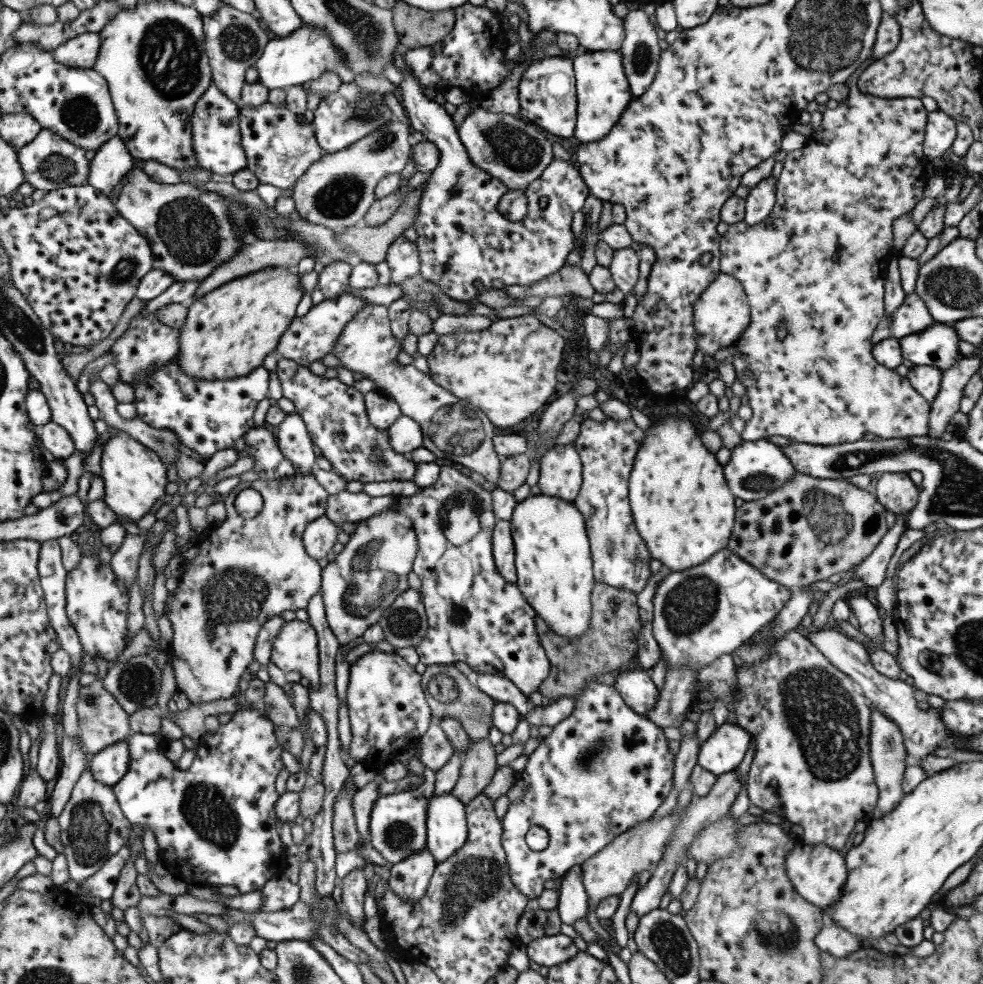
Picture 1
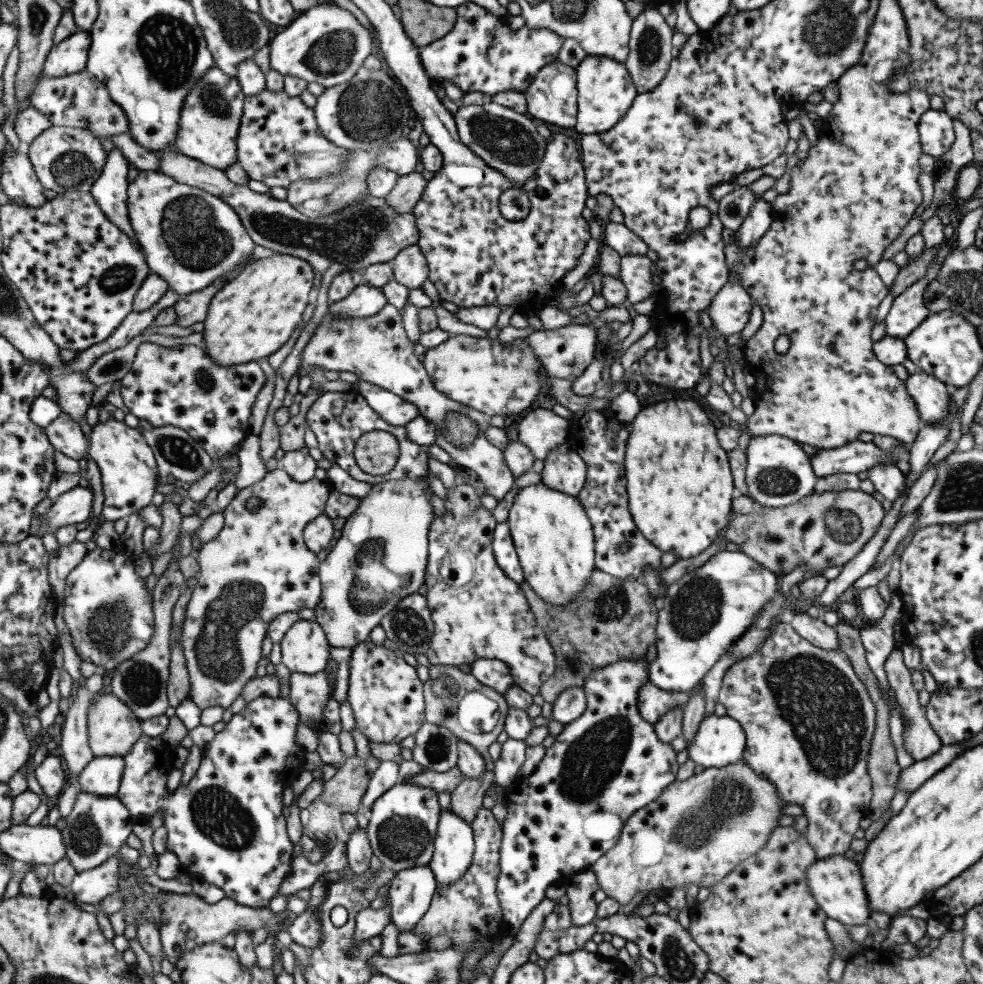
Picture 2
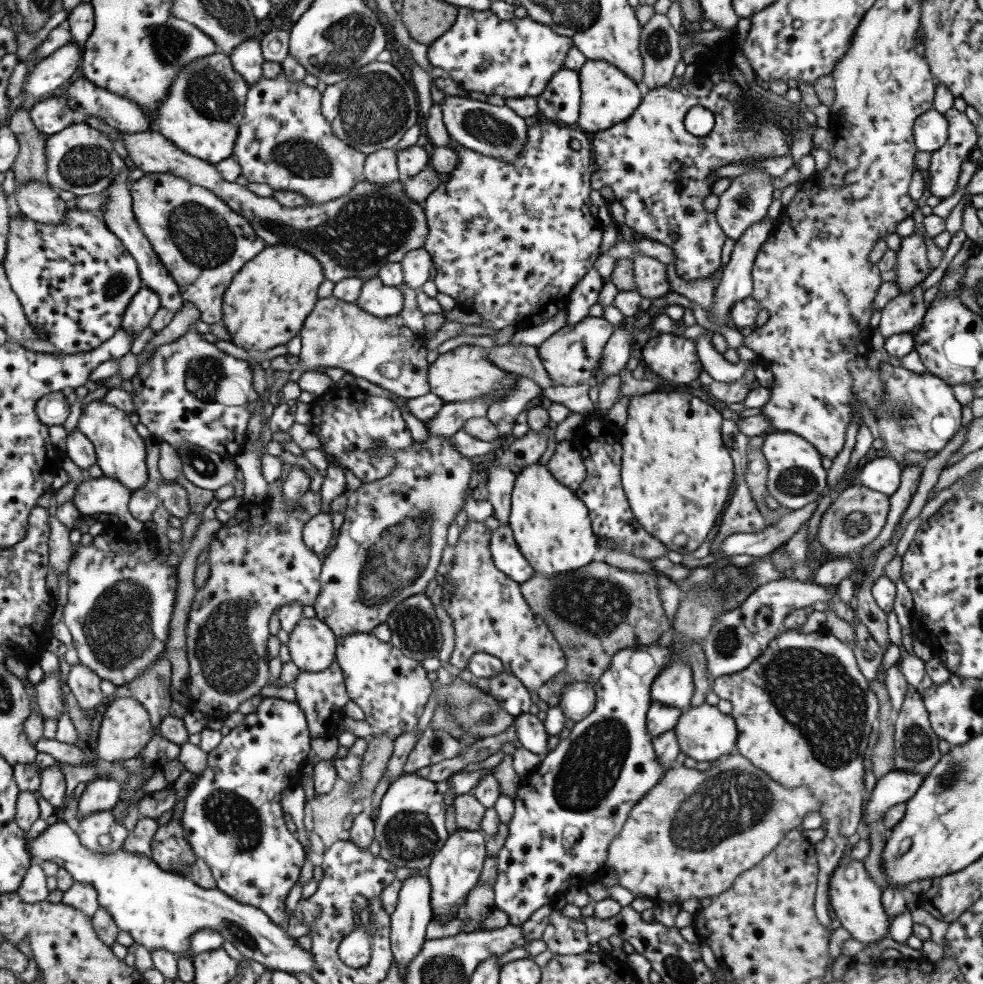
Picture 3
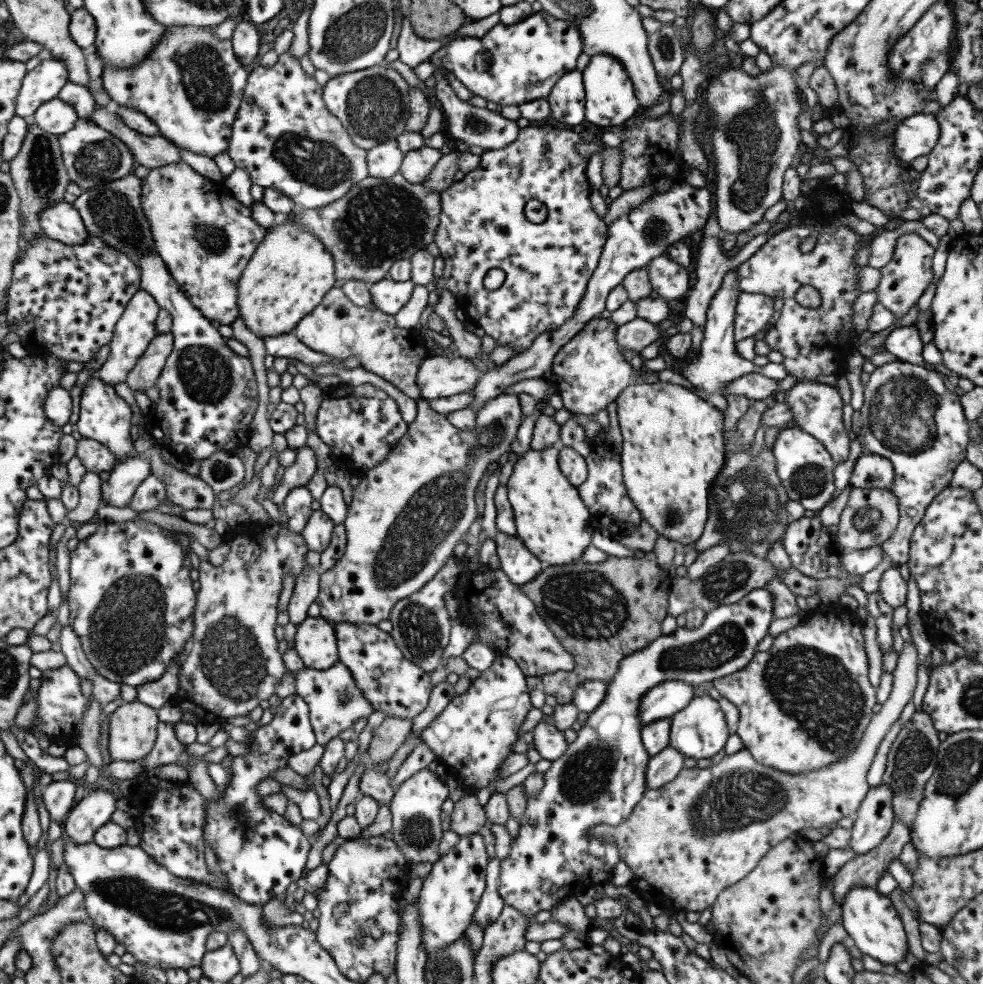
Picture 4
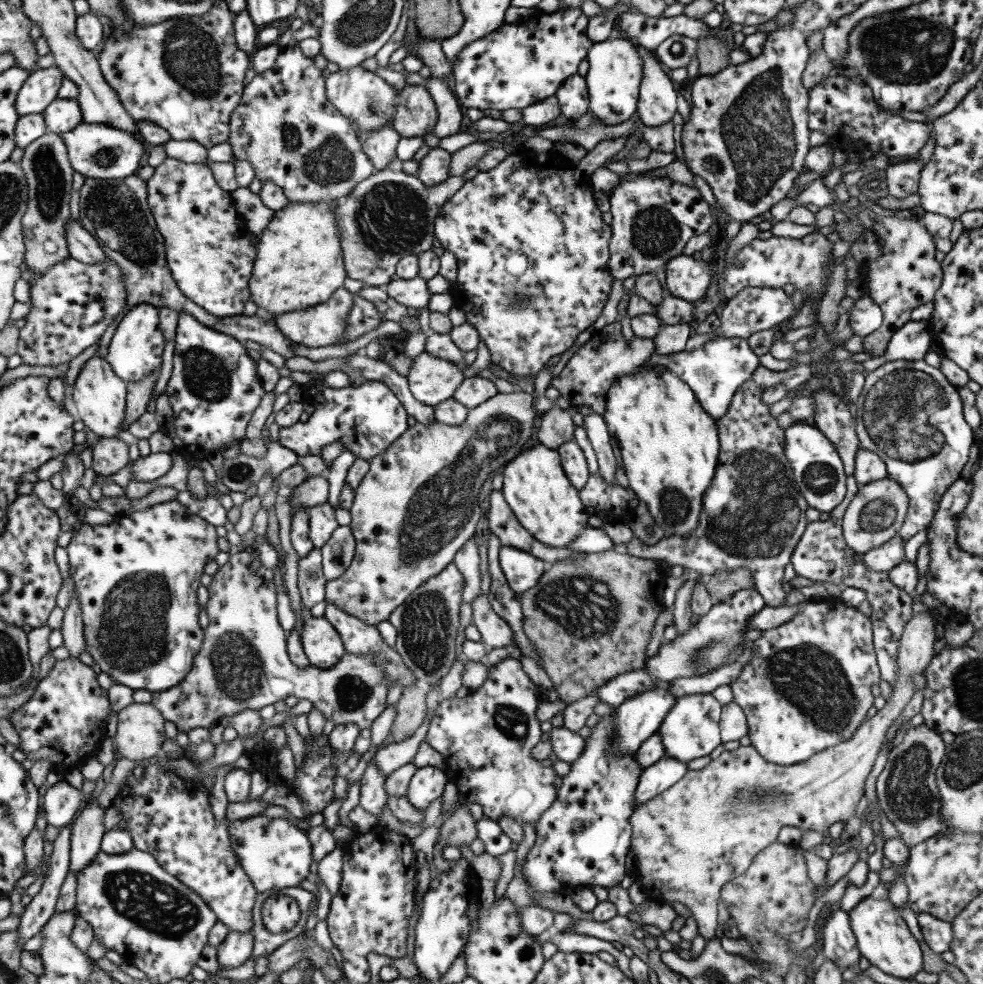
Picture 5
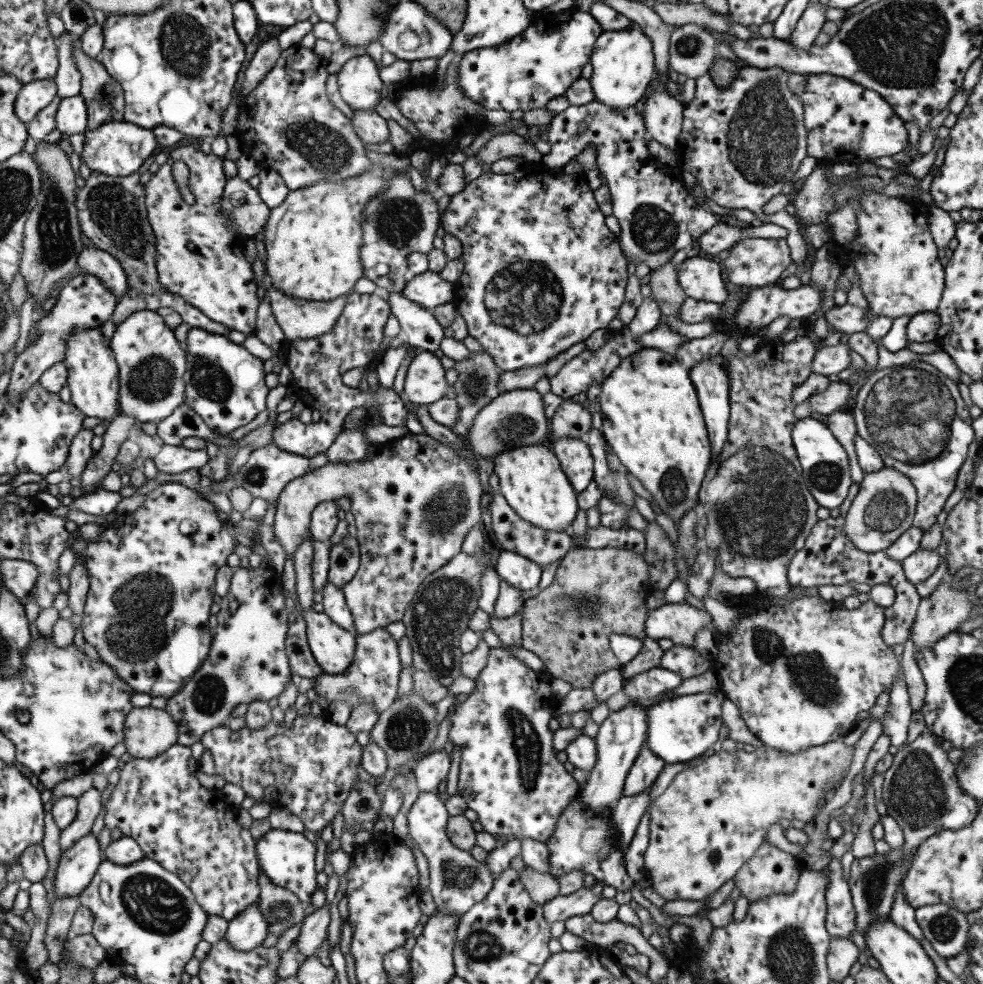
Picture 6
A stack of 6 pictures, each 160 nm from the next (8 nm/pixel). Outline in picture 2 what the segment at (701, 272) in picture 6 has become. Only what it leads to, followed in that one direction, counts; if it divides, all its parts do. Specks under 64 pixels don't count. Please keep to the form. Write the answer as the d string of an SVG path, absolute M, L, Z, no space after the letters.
M625 255L620 258L618 279L623 283L626 300L630 304L641 302L641 300L645 300L645 298L653 295L657 286L653 268L653 262L645 255Z

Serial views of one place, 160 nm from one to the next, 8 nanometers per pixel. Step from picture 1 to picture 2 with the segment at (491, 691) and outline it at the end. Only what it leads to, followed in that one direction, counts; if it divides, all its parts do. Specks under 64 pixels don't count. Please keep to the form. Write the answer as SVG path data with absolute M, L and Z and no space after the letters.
M479 658L470 666L470 676L499 694L505 694L513 683L507 665L502 660Z

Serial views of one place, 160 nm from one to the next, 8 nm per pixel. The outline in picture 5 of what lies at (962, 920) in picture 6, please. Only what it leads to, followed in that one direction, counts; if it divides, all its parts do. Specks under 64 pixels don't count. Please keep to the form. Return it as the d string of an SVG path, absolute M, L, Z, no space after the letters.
M919 913L917 915L917 923L925 945L932 952L940 956L949 949L949 944L953 940L951 923L935 919L933 915L927 913Z

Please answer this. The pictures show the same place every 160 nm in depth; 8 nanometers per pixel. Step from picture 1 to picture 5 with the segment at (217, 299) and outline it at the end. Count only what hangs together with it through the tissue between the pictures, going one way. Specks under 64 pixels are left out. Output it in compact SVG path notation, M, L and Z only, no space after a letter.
M330 200L330 202L290 202L285 208L281 210L276 210L269 221L269 224L262 230L258 237L258 242L256 244L256 255L252 264L252 269L250 272L250 277L248 280L248 298L253 301L255 306L260 306L264 308L270 316L273 316L273 321L275 316L279 316L284 312L291 312L292 310L302 310L307 306L315 306L321 302L325 302L337 288L341 287L343 280L345 280L346 272L342 261L342 252L340 247L340 232L336 230L336 215L334 214L334 208L337 206L339 200Z

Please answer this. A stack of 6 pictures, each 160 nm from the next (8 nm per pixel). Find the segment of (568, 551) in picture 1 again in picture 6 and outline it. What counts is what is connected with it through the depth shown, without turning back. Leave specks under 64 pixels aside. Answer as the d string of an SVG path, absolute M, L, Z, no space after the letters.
M548 444L501 450L491 462L493 462L492 471L498 478L499 494L519 518L553 533L564 533L569 529L578 508L576 492L561 471L559 462Z

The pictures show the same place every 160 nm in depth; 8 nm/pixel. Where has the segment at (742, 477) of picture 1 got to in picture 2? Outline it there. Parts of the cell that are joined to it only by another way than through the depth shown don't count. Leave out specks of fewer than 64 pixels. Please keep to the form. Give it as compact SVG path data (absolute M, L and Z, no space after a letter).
M775 434L751 437L745 448L745 472L743 472L743 476L745 477L748 497L761 506L775 508L799 501L801 497L813 490L816 479L813 467L809 465L809 456L803 453L801 447L792 439Z

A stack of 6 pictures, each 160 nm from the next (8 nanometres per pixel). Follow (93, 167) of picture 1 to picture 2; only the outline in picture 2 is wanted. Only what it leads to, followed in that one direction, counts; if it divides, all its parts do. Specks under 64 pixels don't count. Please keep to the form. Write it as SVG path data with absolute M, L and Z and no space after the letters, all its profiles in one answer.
M115 147L106 152L106 159L98 177L90 185L91 198L103 214L117 228L136 242L133 229L127 218L127 172L129 162Z

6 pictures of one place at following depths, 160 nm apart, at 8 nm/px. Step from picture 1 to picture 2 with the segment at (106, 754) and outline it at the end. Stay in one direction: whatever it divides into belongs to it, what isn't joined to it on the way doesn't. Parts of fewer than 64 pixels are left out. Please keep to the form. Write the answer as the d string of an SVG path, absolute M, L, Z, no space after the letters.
M118 756L93 757L79 773L77 778L81 791L97 796L116 794L124 762Z

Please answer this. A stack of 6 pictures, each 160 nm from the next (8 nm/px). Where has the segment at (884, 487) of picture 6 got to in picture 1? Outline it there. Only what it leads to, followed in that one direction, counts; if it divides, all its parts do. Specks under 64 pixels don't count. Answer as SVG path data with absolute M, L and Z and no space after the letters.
M797 472L778 489L763 498L743 501L734 510L734 524L726 547L769 580L787 588L800 588L854 568L869 556L887 530L884 506L873 493L849 484L845 479L817 479Z

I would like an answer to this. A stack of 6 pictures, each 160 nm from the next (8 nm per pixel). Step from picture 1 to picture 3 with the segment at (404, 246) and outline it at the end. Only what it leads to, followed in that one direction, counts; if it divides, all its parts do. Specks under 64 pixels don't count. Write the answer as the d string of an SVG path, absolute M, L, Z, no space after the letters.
M423 247L405 252L398 263L401 265L402 283L409 288L421 289L421 285L431 279L432 262L429 253Z

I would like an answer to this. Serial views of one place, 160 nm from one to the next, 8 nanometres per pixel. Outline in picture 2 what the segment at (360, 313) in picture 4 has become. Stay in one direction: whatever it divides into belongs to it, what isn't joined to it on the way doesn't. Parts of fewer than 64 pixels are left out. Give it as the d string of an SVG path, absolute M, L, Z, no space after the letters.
M384 304L377 314L365 318L341 318L339 314L328 312L321 318L305 344L299 365L303 362L304 366L317 366L323 370L353 372L360 380L378 386L382 390L400 396L401 399L411 403L417 409L419 417L427 419L433 427L438 428L439 440L435 443L435 446L440 446L445 450L451 459L450 464L472 471L486 488L485 494L493 496L497 502L500 501L513 486L514 477L505 465L502 450L495 448L485 440L484 433L488 426L485 416L483 416L483 413L469 408L469 406L463 406L445 398L445 395L434 390L426 370L417 356L413 355L413 346L414 343L406 337L402 328L402 316L391 304Z

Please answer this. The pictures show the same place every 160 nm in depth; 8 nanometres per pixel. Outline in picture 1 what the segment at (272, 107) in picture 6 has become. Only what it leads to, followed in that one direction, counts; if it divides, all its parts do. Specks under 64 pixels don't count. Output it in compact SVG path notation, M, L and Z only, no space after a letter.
M264 102L259 106L241 105L238 127L246 168L254 174L258 184L271 184L279 189L291 188L323 152L303 114L289 110L285 104Z

